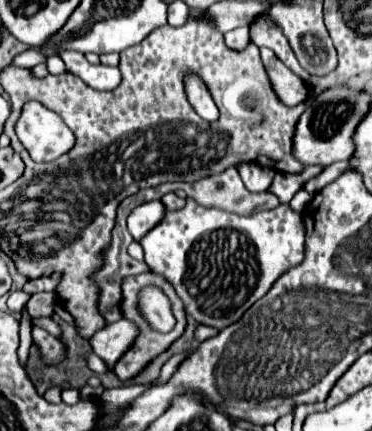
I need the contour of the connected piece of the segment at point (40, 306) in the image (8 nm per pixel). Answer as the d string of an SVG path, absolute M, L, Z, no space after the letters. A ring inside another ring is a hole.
M55 292L33 294L31 300L27 302L27 312L29 312L31 318L51 316L53 314L53 304L55 304Z

